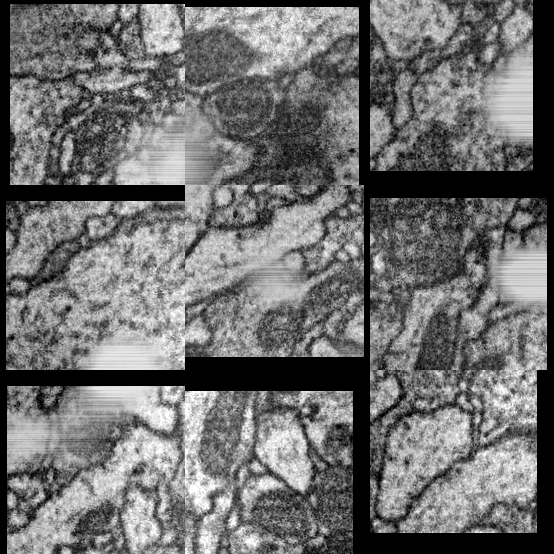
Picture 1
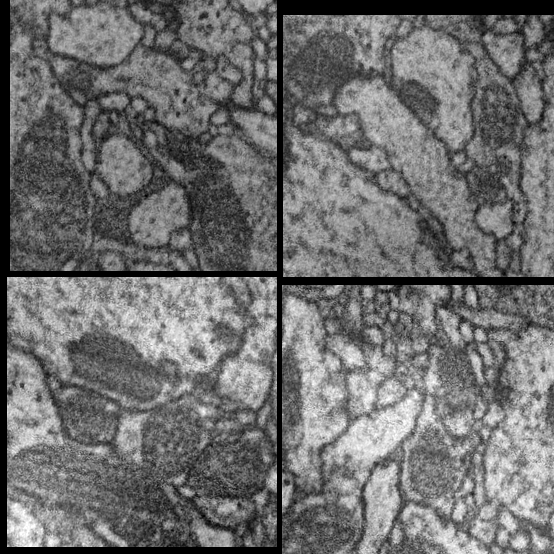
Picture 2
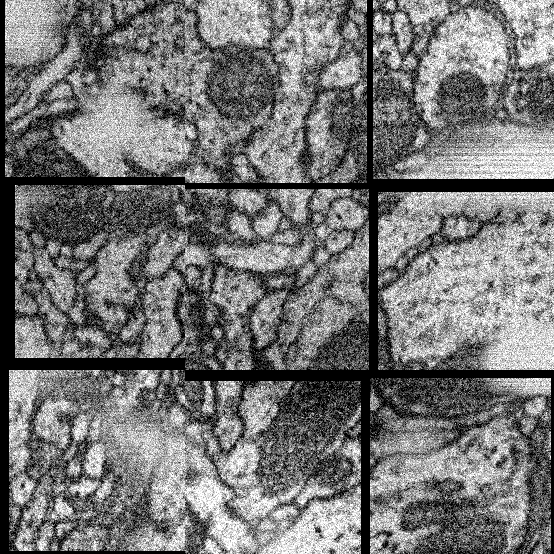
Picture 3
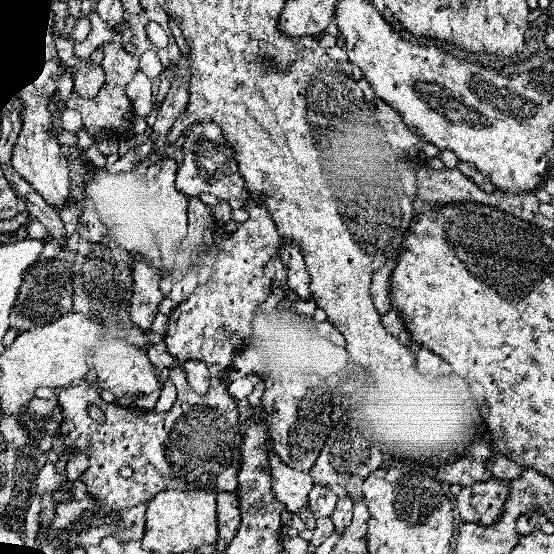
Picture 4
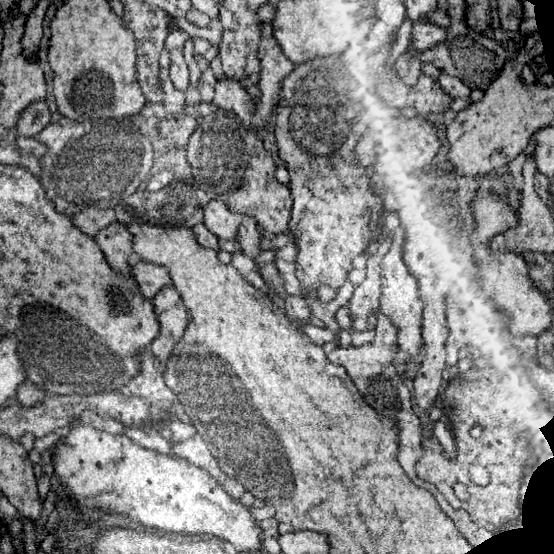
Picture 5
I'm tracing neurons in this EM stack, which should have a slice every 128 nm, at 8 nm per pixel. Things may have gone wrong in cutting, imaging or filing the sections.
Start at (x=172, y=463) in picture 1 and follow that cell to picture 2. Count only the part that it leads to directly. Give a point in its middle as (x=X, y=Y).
(x=434, y=545)

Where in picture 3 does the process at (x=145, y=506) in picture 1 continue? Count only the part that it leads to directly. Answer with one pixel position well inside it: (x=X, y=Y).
(x=161, y=333)

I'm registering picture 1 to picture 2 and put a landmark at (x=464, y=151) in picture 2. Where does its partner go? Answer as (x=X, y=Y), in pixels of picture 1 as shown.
(x=384, y=509)

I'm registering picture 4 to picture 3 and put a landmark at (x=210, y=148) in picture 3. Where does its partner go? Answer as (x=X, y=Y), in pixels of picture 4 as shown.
(x=186, y=386)

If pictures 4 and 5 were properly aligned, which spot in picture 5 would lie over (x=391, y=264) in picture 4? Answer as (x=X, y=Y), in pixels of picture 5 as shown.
(x=173, y=326)

